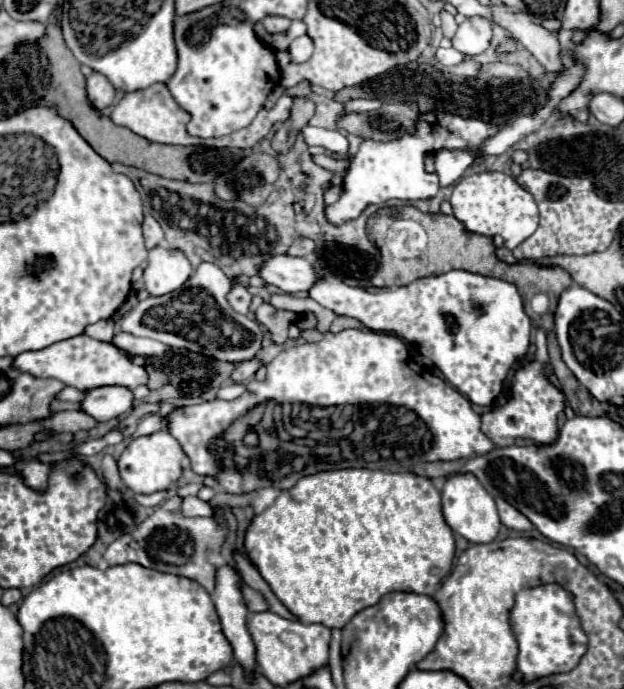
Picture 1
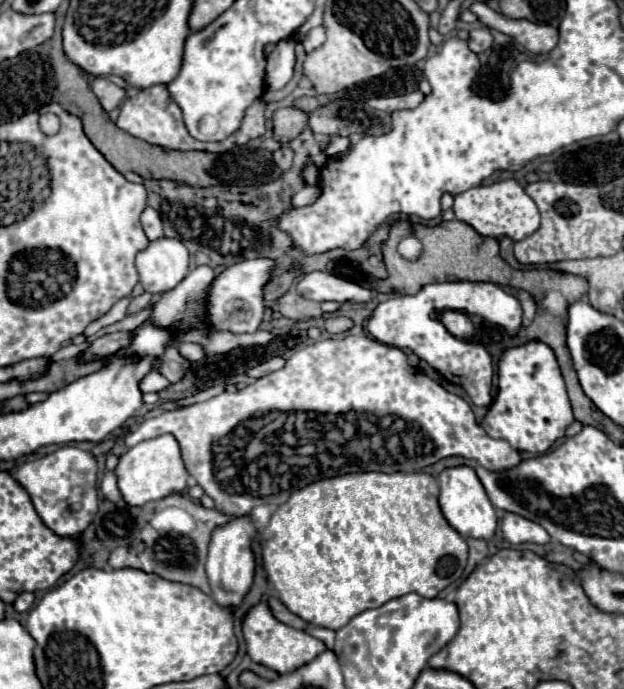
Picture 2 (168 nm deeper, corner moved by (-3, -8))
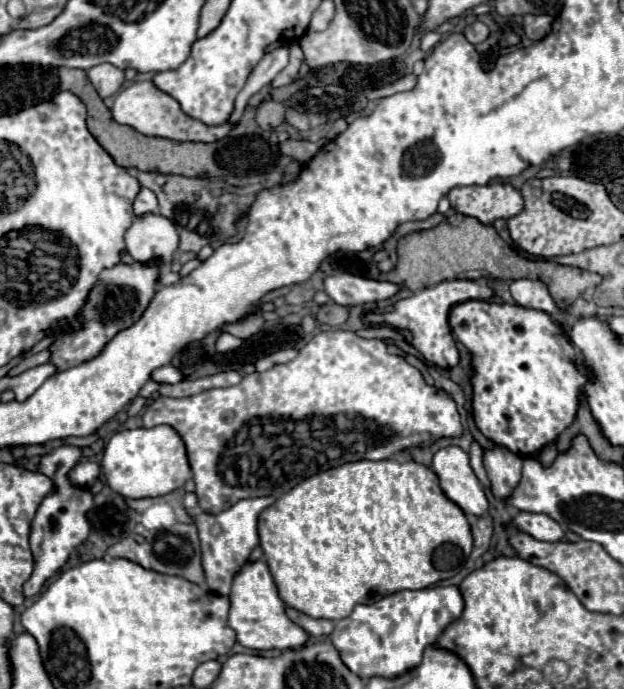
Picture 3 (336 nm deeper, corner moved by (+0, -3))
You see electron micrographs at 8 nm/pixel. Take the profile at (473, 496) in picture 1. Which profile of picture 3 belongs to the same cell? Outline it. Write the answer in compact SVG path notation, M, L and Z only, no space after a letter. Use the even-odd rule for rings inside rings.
M460 447L440 449L432 459L432 469L440 479L440 489L444 495L466 515L482 517L488 511L484 487L470 467L468 453L464 453Z

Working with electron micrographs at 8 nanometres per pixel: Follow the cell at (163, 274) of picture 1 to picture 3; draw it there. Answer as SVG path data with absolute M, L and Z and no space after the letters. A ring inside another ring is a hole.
M144 215L144 219L134 219L132 227L126 231L126 249L132 259L142 265L152 261L170 265L178 243L176 225L162 215Z

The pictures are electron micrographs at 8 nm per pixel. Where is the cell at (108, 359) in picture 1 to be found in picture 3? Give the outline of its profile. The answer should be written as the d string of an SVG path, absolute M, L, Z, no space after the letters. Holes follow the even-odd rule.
M164 365L156 371L152 371L152 379L156 383L178 383L178 381L182 381L182 373L172 365Z

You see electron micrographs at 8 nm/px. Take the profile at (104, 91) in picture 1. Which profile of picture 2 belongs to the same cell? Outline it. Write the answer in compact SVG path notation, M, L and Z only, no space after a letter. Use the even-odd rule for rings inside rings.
M93 78L91 82L91 90L95 92L95 96L99 98L101 106L111 112L113 108L117 108L121 104L121 100L125 98L125 90L119 88L117 84L113 84L107 78Z

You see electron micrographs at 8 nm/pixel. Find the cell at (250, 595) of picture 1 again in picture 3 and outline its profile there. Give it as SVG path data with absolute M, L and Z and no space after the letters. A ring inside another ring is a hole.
M286 607L286 615L296 625L300 625L302 629L306 629L312 637L326 637L326 635L332 633L332 627L334 627L332 621L328 621L328 619L312 619L312 617L308 617L308 615L292 609L292 607Z

